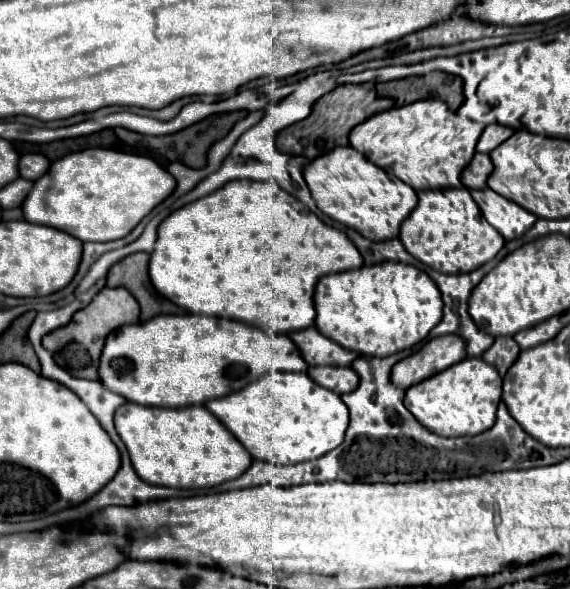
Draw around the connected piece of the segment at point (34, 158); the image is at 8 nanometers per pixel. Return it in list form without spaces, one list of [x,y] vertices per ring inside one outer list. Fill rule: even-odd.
[[[24,154],[20,158],[20,176],[26,180],[38,180],[46,170],[50,168],[50,162],[42,154]]]

